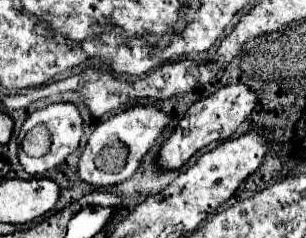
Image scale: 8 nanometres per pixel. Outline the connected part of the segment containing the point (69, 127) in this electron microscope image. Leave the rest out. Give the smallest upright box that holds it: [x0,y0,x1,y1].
[18,104,82,176]

